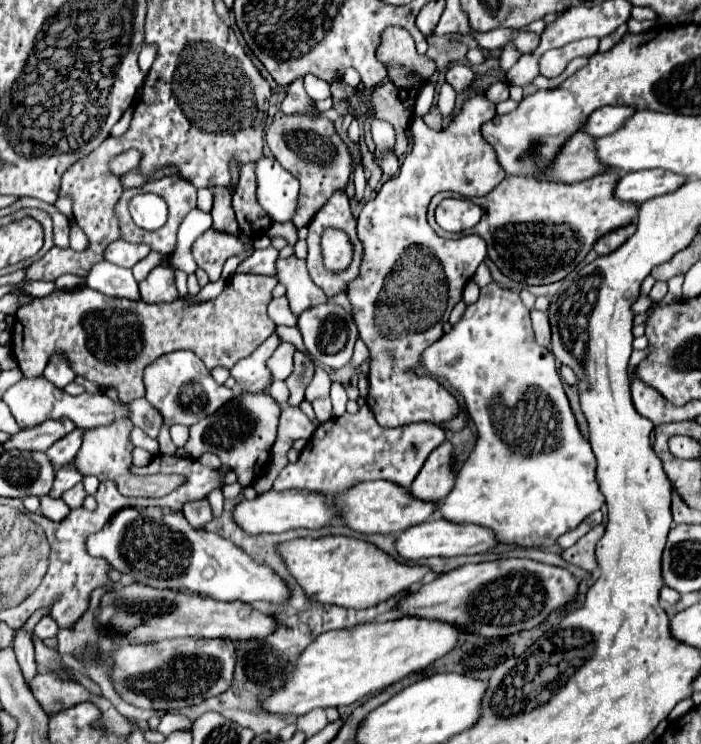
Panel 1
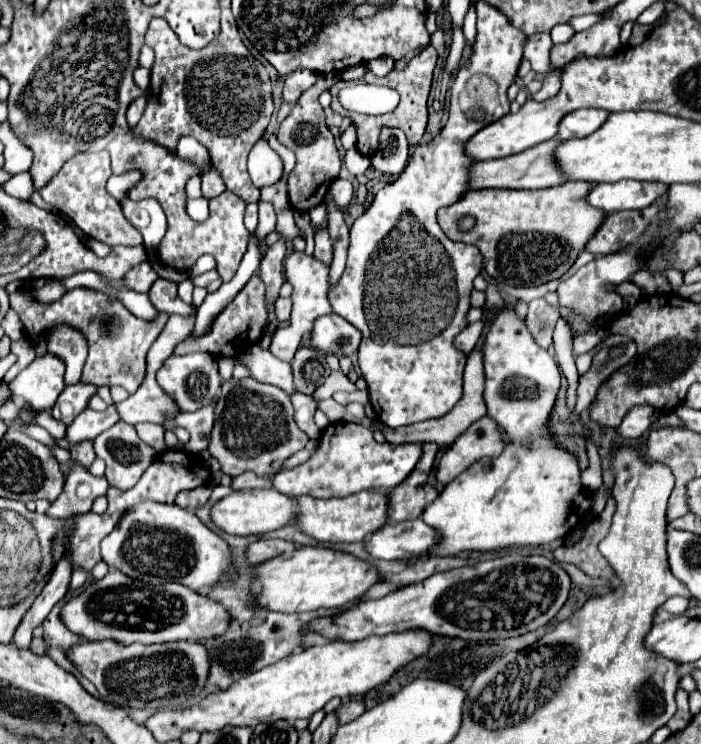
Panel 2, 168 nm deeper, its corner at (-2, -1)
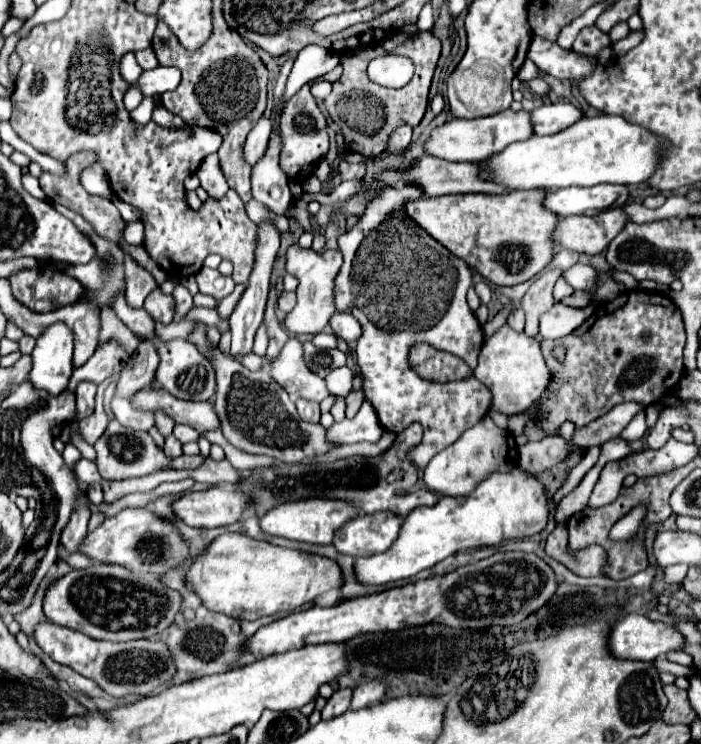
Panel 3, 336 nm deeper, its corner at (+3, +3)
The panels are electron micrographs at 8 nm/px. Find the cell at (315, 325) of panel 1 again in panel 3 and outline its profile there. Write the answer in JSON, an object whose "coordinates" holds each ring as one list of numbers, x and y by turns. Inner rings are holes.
{"coordinates":[[336,313,330,321,330,327,334,329,336,337,342,337,348,343,358,341,358,337,362,335,360,321,356,317,352,317,352,313]]}

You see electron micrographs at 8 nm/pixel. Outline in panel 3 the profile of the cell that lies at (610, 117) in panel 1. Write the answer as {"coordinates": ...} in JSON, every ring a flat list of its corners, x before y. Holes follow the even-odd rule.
{"coordinates":[[552,103,530,111,530,121,536,135,558,133,560,129,566,129,568,125,576,123,580,117,582,117,582,111,578,111,570,103,556,103,556,105]]}

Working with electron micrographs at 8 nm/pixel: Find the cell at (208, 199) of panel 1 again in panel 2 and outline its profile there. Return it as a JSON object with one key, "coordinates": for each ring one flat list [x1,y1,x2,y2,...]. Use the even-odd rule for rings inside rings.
{"coordinates":[[211,167,209,173,205,173,205,177,201,177,201,179,203,179,201,191,203,191,203,197,205,197,205,199,213,199,213,197,217,197,217,195,221,195,221,193,225,191,223,179,221,179,221,175,219,175,213,167]]}

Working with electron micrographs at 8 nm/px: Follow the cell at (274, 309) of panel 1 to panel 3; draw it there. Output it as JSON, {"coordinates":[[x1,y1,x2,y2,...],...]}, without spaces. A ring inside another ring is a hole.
{"coordinates":[[284,291,284,293,280,295,280,299,278,299,278,307,280,307,280,311,290,313,290,311,294,309,294,305,296,305,296,293,288,293,288,291]]}

